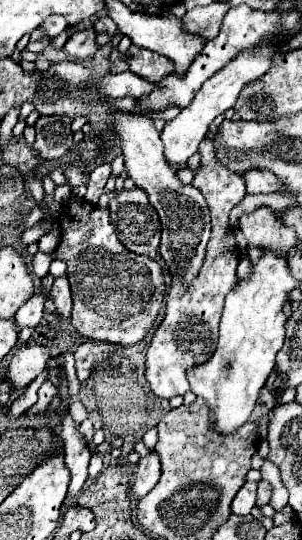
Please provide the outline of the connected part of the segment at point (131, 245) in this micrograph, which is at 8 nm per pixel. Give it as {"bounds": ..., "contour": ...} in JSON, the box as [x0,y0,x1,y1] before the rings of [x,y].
{"bounds":[110,190,160,258],"contour":[[[122,190],[110,202],[110,220],[118,240],[130,252],[156,258],[160,246],[160,220],[144,190]]]}

